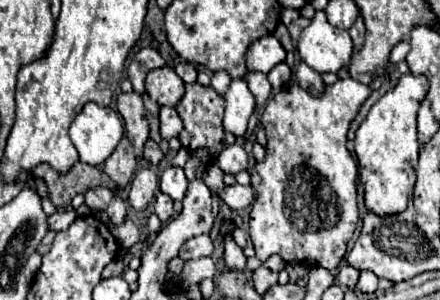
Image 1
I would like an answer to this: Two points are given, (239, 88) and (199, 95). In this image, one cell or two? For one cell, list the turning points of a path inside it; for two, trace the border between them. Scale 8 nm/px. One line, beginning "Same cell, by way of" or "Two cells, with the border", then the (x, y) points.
Two cells, with the border (223, 95), (225, 99), (225, 113), (223, 126), (227, 132), (233, 133), (237, 138)

